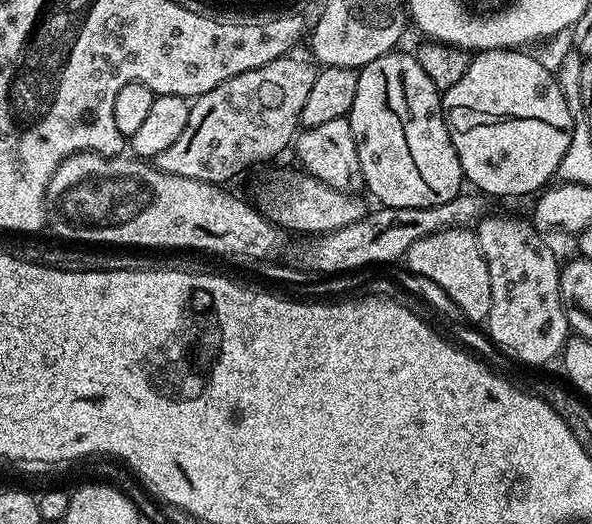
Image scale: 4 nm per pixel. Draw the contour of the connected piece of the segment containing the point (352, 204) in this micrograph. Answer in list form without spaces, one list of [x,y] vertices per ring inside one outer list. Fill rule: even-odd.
[[[303,172],[280,174],[272,178],[261,188],[259,209],[268,221],[276,223],[281,230],[307,236],[324,235],[336,229],[346,228],[364,218],[366,208],[359,193],[347,194],[338,188],[330,188],[325,182],[319,182],[312,175]],[[293,230],[293,231],[292,231]]]

